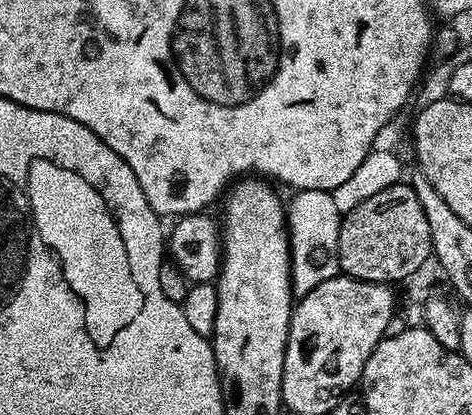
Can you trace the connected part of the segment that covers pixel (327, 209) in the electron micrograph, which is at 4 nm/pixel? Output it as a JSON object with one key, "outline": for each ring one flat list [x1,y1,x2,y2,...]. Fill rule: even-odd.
{"outline":[[308,189,297,191,287,203,288,239,291,248,291,282,293,295,301,298,325,280,339,274,337,260,338,232,342,214,336,208,329,190]]}

